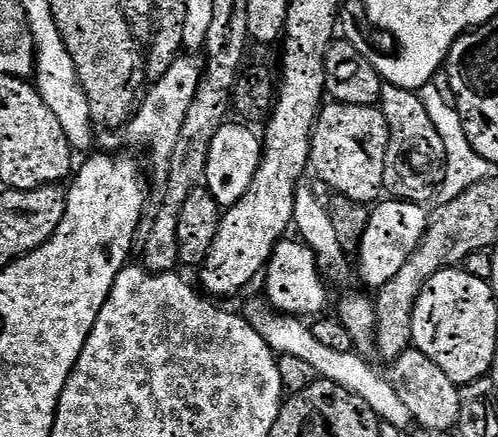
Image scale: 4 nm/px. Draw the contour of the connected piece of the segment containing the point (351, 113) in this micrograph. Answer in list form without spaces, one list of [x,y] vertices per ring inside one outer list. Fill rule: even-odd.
[[[324,103],[311,132],[310,167],[332,188],[332,193],[348,196],[358,204],[374,205],[384,191],[385,154],[390,137],[391,130],[378,107]]]

